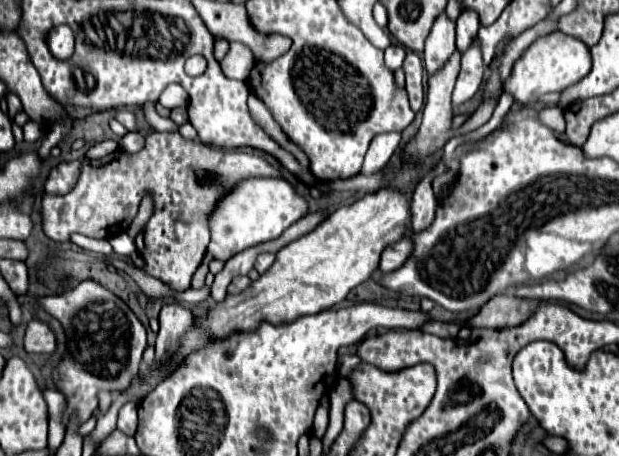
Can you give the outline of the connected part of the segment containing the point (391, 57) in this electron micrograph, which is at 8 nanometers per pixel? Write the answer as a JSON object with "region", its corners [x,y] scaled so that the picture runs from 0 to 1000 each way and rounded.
{"region":[[[640,96],[627,101],[624,105],[624,145],[630,154],[640,154],[640,149],[649,145],[649,136],[653,136],[653,105],[649,101],[640,101]]]}

